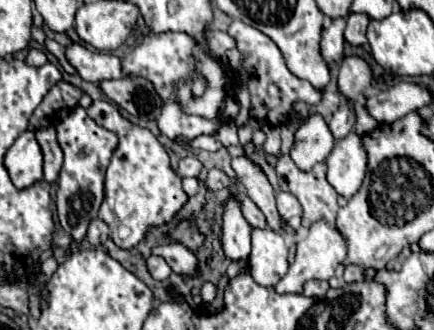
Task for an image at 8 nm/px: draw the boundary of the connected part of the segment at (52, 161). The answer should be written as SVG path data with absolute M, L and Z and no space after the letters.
M49 126L49 128L43 128L43 130L37 130L35 132L37 136L37 142L43 150L43 174L45 174L45 180L47 182L55 182L59 178L59 170L61 170L61 164L63 164L63 150L55 138L55 128Z

